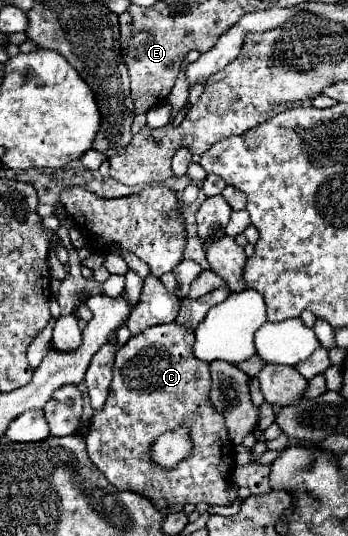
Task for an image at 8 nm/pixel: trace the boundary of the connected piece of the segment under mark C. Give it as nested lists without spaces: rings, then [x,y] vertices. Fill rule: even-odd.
[[[167,323],[149,327],[119,347],[111,393],[105,407],[95,411],[91,431],[85,437],[91,461],[111,485],[141,493],[159,509],[185,503],[231,503],[227,487],[231,483],[233,445],[227,437],[225,419],[205,401],[211,387],[209,363],[193,357],[193,341],[193,329]],[[177,425],[191,427],[193,465],[177,465],[173,471],[163,471],[151,461],[149,449],[159,435]]]

